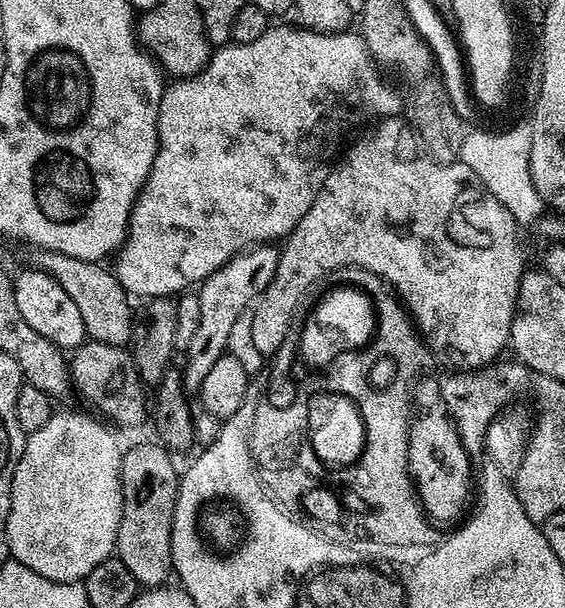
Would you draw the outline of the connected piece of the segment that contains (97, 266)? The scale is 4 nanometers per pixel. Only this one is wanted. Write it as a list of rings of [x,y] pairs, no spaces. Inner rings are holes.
[[[45,250],[39,251],[37,255],[38,257],[32,260],[33,267],[41,268],[52,278],[56,278],[60,286],[64,286],[68,298],[76,302],[80,318],[84,318],[86,335],[93,343],[106,344],[110,348],[126,348],[131,343],[132,315],[130,316],[129,304],[131,301],[113,271],[105,263],[84,258],[68,258],[68,254]]]

